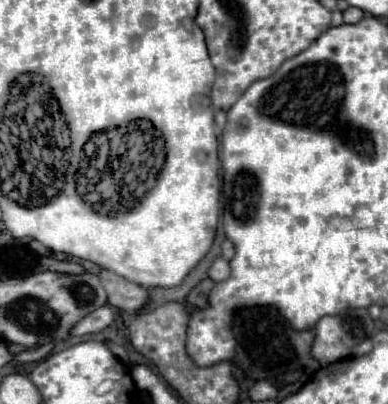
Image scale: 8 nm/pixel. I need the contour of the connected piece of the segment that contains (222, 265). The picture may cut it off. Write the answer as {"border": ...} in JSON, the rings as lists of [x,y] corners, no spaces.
{"border":[[[216,259],[214,261],[214,265],[210,267],[210,271],[208,271],[208,275],[210,275],[210,279],[212,281],[216,281],[216,283],[220,283],[220,281],[226,281],[228,277],[230,277],[230,263],[226,261],[226,259]]]}

